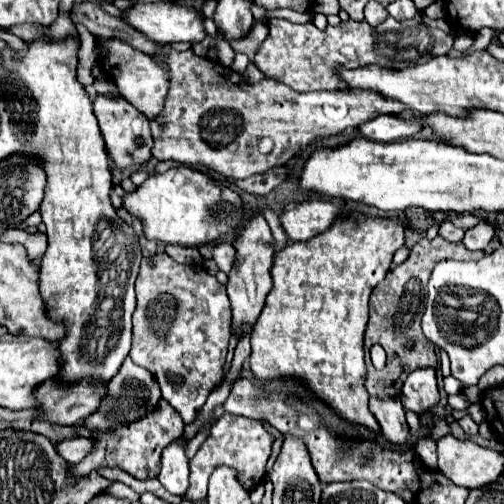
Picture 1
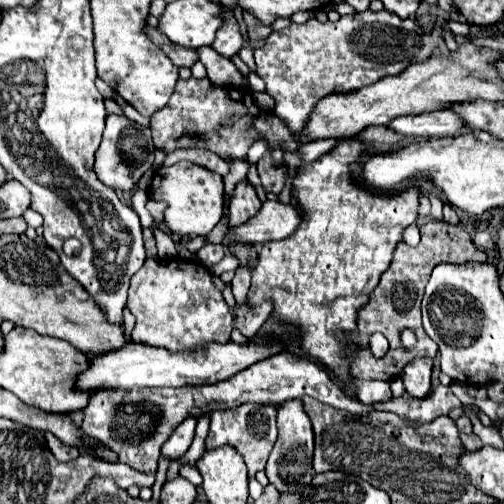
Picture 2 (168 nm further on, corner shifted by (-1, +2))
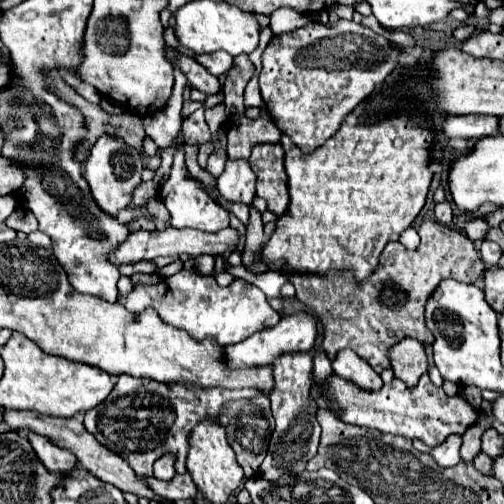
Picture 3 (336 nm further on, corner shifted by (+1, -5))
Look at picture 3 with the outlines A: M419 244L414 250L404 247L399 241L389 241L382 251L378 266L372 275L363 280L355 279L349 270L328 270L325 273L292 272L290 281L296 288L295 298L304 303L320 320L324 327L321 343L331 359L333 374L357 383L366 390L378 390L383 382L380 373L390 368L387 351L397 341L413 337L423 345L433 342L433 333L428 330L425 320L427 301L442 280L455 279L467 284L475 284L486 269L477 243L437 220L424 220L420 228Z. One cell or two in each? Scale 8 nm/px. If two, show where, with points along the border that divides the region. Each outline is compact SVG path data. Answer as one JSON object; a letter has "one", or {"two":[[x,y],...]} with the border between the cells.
{"A":{"two":[[333,360],[333,357],[341,349],[344,347],[351,348],[379,374]]}}

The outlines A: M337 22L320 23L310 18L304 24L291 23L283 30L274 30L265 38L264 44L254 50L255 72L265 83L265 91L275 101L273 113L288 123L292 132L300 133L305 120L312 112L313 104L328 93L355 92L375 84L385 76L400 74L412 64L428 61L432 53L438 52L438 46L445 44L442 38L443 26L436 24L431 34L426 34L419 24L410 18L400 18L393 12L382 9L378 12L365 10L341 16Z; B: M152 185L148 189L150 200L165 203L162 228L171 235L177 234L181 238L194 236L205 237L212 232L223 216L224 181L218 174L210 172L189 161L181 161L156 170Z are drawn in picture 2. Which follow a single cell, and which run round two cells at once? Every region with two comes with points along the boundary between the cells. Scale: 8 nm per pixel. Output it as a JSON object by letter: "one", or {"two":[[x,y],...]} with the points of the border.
{"A":"one","B":"one"}

